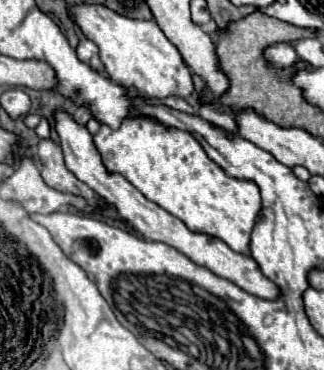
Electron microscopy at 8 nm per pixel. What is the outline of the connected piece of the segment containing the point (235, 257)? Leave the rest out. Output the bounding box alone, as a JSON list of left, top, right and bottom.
[55,111,281,299]

